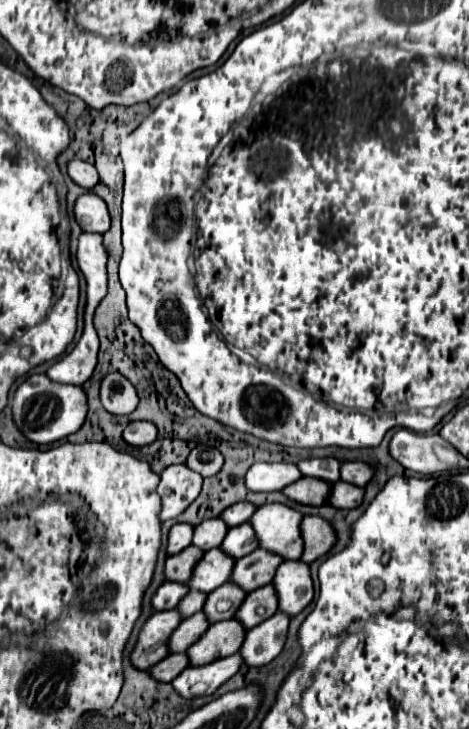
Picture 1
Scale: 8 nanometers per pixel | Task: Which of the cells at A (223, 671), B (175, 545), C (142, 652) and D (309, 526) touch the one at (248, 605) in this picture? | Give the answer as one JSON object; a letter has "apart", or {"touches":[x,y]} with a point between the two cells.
{"A":"apart","B":"apart","C":"apart","D":"apart"}

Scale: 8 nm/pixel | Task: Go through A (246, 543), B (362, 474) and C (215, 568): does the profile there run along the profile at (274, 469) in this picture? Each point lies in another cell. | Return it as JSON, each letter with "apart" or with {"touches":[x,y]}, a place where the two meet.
{"A":"apart","B":"apart","C":"apart"}

